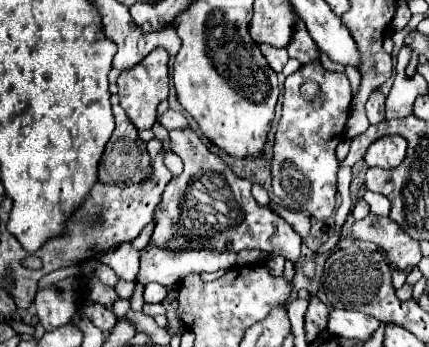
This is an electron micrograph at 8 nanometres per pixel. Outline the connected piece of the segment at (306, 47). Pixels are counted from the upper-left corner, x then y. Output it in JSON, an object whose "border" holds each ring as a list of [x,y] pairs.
{"border":[[[295,18],[293,34],[291,34],[291,42],[289,42],[289,46],[287,46],[287,52],[289,52],[289,56],[297,58],[301,64],[319,60],[317,46],[315,46],[315,42],[311,40],[311,36],[307,34],[307,28],[303,26],[303,20],[301,20],[301,18]]]}

